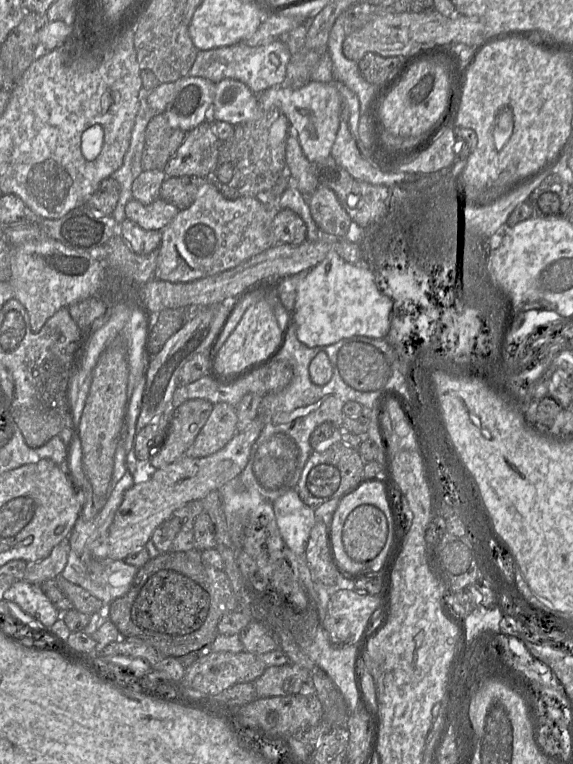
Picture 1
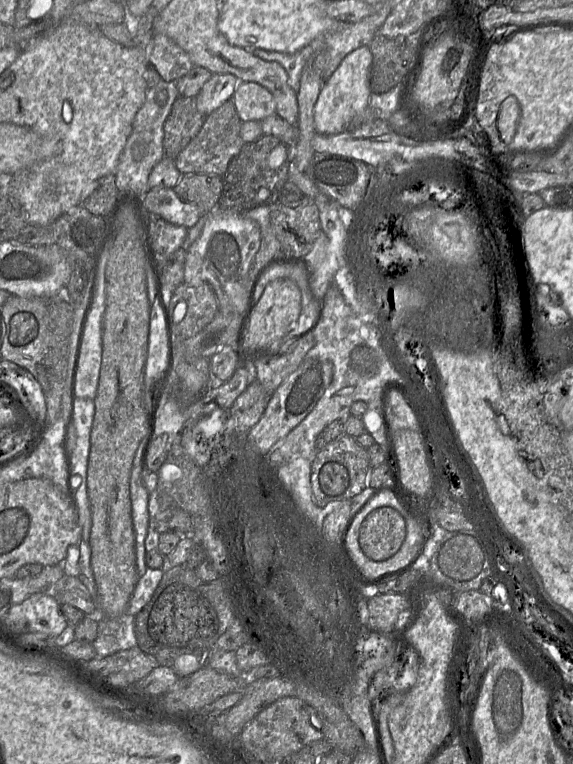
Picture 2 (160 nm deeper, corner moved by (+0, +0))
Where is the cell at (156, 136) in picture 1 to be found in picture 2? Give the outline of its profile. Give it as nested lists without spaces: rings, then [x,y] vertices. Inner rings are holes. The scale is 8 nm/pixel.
[[[179,97],[164,124],[165,156],[176,159],[199,133],[205,118],[197,108],[196,97]]]

